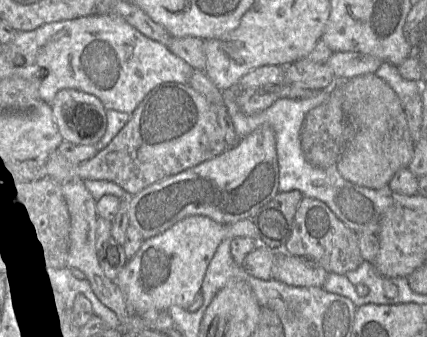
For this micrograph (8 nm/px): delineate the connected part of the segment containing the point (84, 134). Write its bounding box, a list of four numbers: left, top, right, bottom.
[50,88,106,145]

